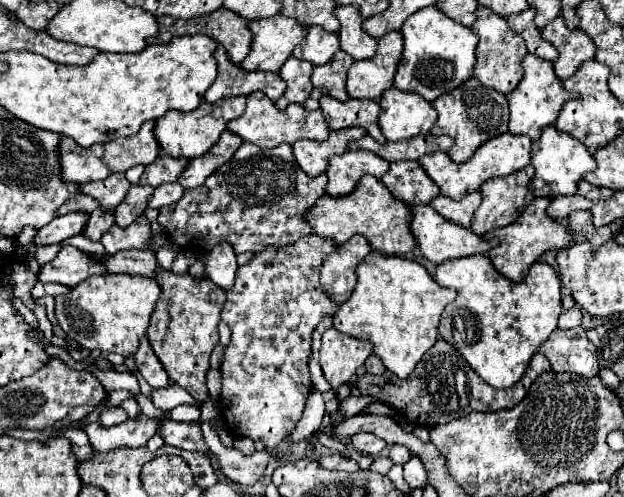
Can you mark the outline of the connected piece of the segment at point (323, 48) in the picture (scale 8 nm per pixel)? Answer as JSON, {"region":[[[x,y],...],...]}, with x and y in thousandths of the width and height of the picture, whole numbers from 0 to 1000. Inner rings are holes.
{"region":[[[495,52],[492,76],[470,101],[470,113],[508,133],[508,129],[524,129],[540,101],[543,101],[540,68],[530,68],[514,52]]]}

